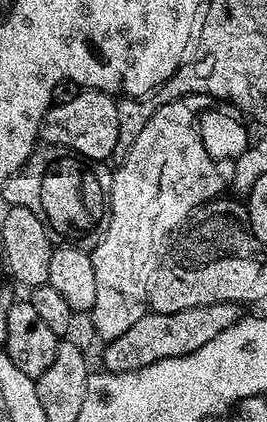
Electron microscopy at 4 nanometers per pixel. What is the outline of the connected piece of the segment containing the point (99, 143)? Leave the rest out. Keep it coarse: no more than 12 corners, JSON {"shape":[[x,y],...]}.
{"shape":[[80,89],[48,108],[40,139],[108,161],[117,100]]}

